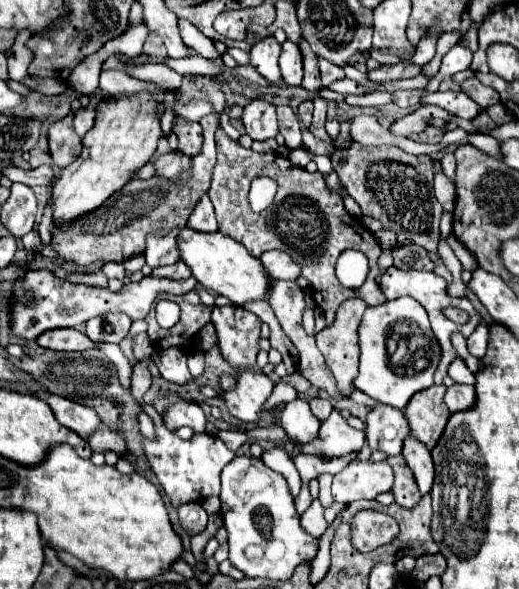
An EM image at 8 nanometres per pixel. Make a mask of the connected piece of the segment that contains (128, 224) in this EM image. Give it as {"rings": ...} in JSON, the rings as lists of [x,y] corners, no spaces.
{"rings":[[[210,113],[200,120],[204,130],[204,146],[202,152],[192,158],[192,184],[174,186],[168,180],[130,180],[124,188],[114,192],[100,208],[68,222],[60,224],[52,230],[50,246],[52,250],[66,262],[76,266],[90,266],[94,262],[126,262],[146,248],[146,238],[150,232],[166,232],[172,228],[182,228],[188,222],[196,200],[200,200],[200,192],[208,192],[212,182],[212,168],[216,164],[216,146],[214,132],[218,128],[218,116]]]}

